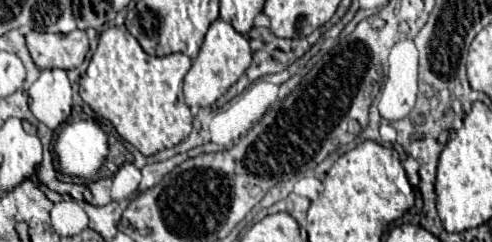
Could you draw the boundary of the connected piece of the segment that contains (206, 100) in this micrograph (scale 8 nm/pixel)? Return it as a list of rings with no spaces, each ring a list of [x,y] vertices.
[[[223,19],[213,21],[207,35],[205,35],[201,51],[199,51],[197,59],[193,61],[193,67],[185,75],[185,101],[187,101],[187,105],[189,107],[213,105],[247,71],[247,67],[251,65],[251,57],[253,57],[253,51],[249,47],[247,37],[237,33],[233,29],[233,25],[223,21]]]

